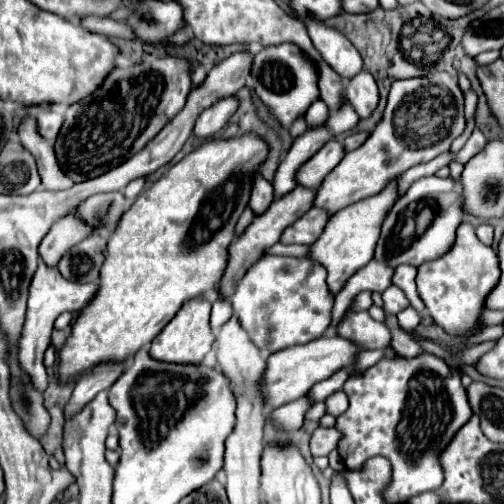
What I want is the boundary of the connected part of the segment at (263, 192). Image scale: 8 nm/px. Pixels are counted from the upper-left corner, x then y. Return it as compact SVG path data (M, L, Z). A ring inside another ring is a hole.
M256 172L256 176L252 178L252 192L250 192L250 208L254 210L254 214L262 214L270 202L274 200L274 190L272 190L272 184L262 178L260 172Z

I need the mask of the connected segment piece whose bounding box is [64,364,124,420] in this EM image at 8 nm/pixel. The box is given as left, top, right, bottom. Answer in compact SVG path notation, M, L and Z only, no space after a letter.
M102 364L102 366L94 368L92 372L86 372L84 376L80 376L70 400L64 406L64 418L70 420L100 390L106 390L108 386L112 386L116 382L116 378L122 374L122 368L124 368L122 364L120 366L118 364Z

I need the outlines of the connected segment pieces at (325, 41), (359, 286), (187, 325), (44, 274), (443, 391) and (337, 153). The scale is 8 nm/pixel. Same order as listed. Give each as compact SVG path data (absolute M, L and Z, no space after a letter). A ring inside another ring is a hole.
M306 18L306 28L322 60L330 68L334 68L342 78L350 80L360 70L364 70L364 60L360 52L350 44L350 40L344 34L340 34L334 28L328 28L316 18Z
M370 260L370 264L366 264L366 266L360 268L354 276L350 276L350 278L348 278L348 284L344 284L344 288L336 294L332 326L340 322L342 314L344 314L346 308L350 306L350 300L352 300L358 292L362 292L362 290L384 292L388 286L392 286L392 276L394 276L394 270L388 268L386 264L376 262L376 260Z
M212 289L188 300L180 308L180 312L176 312L176 316L164 326L164 330L152 340L150 356L164 362L194 362L194 364L202 362L202 358L212 350L214 342L214 334L208 322L210 322L212 304L217 297L215 290Z
M40 260L38 270L34 272L32 284L30 284L30 296L28 296L28 312L26 312L26 322L24 330L20 336L20 364L22 368L32 376L32 382L38 390L44 392L48 386L48 374L42 364L44 360L44 350L50 344L50 330L54 326L54 320L64 312L64 310L80 310L90 302L90 298L96 292L96 284L78 284L78 282L68 282L60 276L58 268L48 268L44 260Z
M422 352L414 358L396 354L394 358L382 358L360 376L350 376L344 384L344 392L350 398L350 408L336 418L336 428L342 434L338 452L346 468L354 470L372 456L386 456L394 470L390 492L398 496L406 494L408 502L410 496L438 490L442 484L438 454L472 416L460 372L430 352ZM404 412L406 434L402 436L406 436L406 452L402 452L398 438Z
M328 140L312 158L308 158L308 162L304 162L298 172L296 172L296 184L304 186L304 188L312 188L316 190L324 176L340 162L340 158L344 156L344 148L338 140Z

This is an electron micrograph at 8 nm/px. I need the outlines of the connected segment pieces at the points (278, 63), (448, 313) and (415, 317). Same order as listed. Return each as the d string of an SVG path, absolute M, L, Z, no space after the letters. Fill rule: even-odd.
M284 42L278 46L264 46L254 56L252 76L254 76L254 92L270 108L272 116L280 122L282 128L292 126L302 114L306 114L308 106L320 96L316 62L292 42Z
M462 222L456 232L454 246L444 254L444 258L436 258L432 262L424 262L418 266L418 292L426 304L428 314L452 336L472 336L480 330L480 318L486 306L486 298L496 288L500 280L498 256L486 244L482 244L474 228L468 222Z
M408 306L396 315L400 327L404 330L414 330L422 320L422 315L418 314L412 306ZM406 316L406 320L404 320Z

